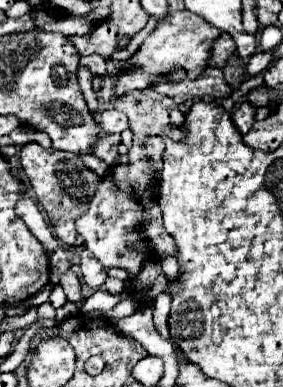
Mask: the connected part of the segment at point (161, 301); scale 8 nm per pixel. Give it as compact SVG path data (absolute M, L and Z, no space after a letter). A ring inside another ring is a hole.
M161 294L157 296L155 304L153 304L153 312L155 312L155 324L157 324L157 330L169 338L169 328L167 328L167 316L169 316L169 306L171 306L171 298L167 294Z

